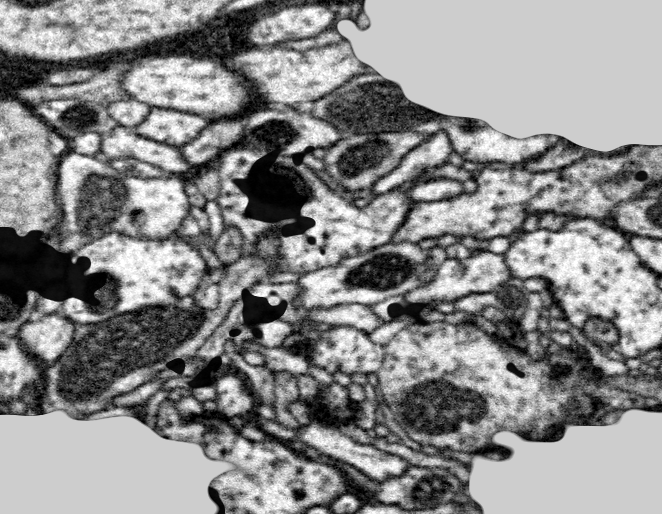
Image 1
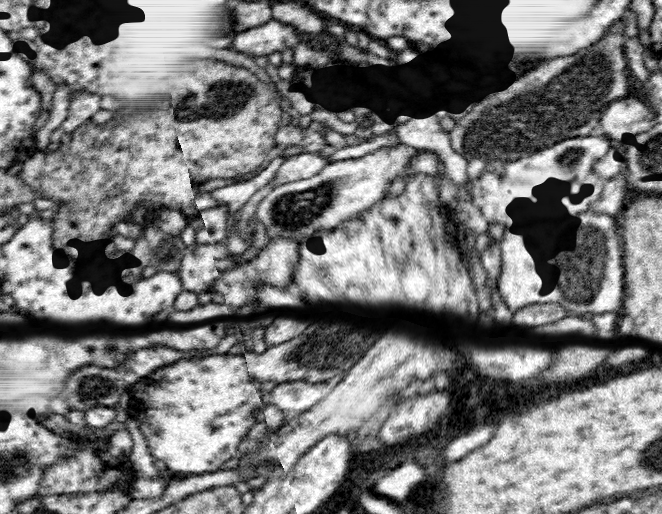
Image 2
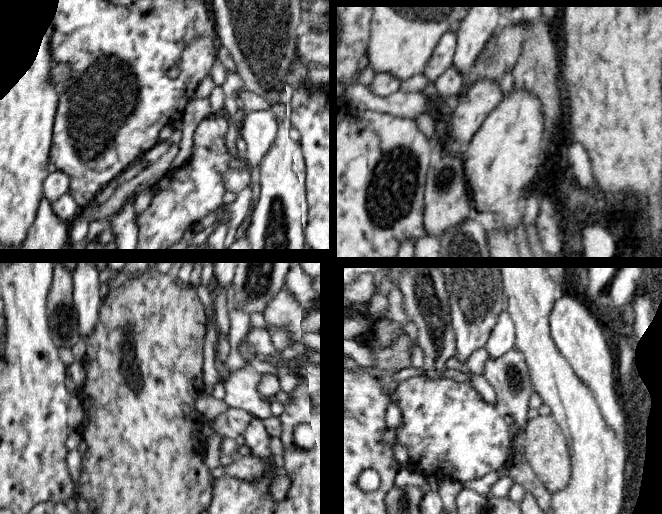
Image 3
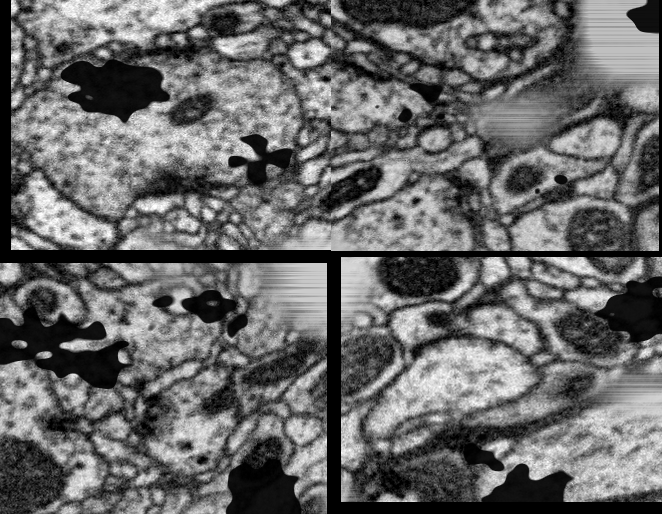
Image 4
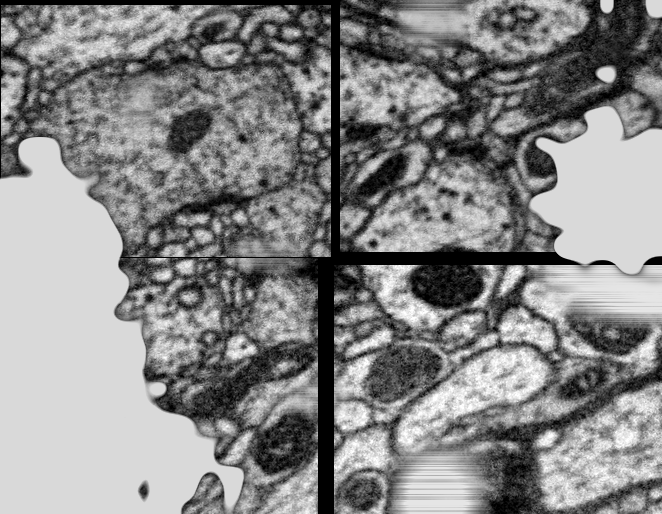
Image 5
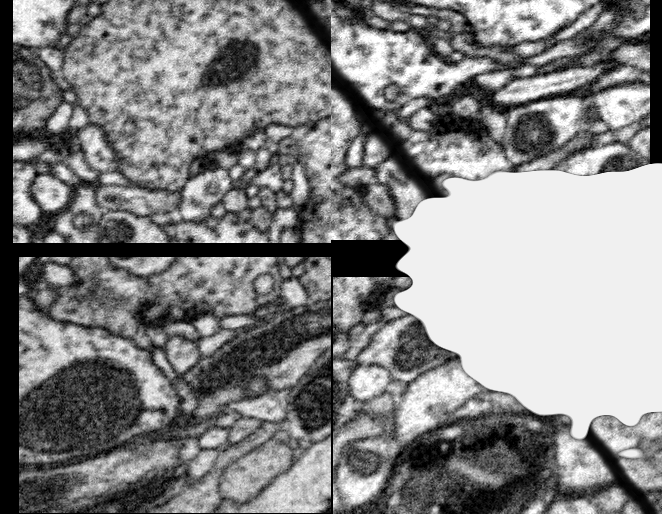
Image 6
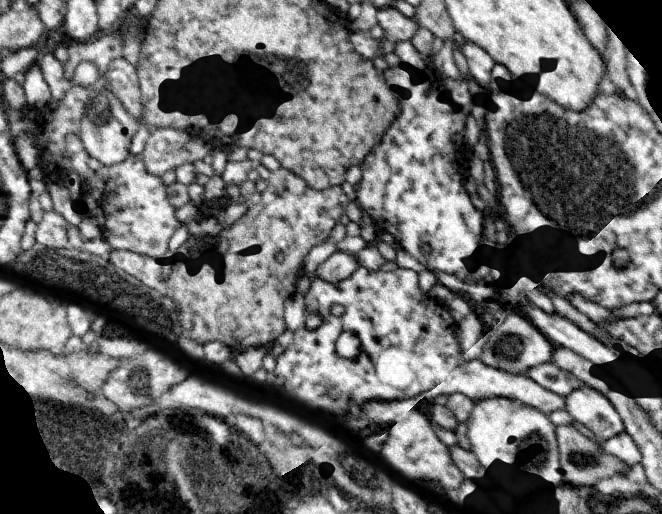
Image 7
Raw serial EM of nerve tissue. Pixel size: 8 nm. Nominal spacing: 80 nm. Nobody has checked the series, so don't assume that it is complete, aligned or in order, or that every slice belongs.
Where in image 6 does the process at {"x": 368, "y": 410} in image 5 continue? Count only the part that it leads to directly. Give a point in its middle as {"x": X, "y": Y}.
{"x": 367, "y": 383}

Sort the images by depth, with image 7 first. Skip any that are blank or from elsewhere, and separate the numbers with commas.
7, 6, 5, 4, 3, 2, 1

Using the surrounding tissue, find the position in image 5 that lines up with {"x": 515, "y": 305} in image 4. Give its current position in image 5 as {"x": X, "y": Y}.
{"x": 537, "y": 304}

